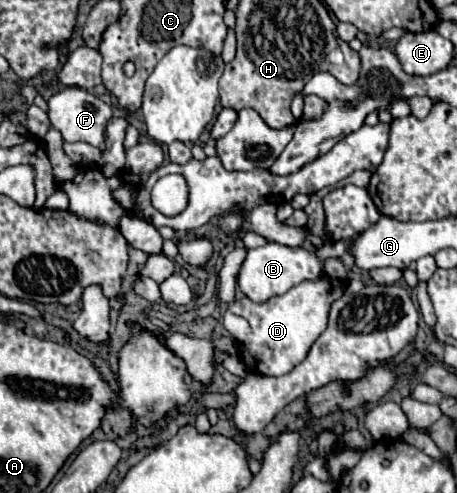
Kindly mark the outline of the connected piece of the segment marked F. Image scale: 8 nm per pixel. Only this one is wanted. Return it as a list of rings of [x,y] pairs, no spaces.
[[[62,87],[58,93],[48,97],[48,117],[54,129],[62,133],[62,139],[68,143],[84,141],[94,147],[104,145],[106,141],[106,123],[112,119],[112,109],[108,103],[88,93],[82,87]]]

